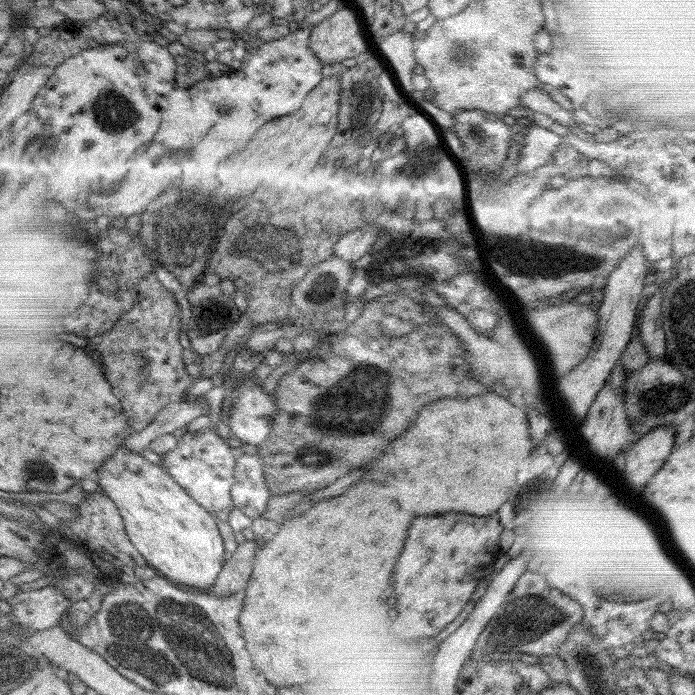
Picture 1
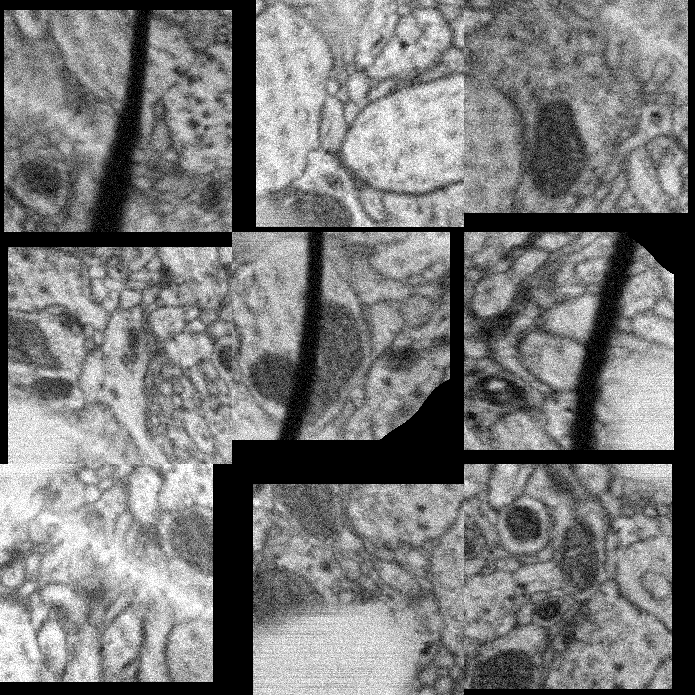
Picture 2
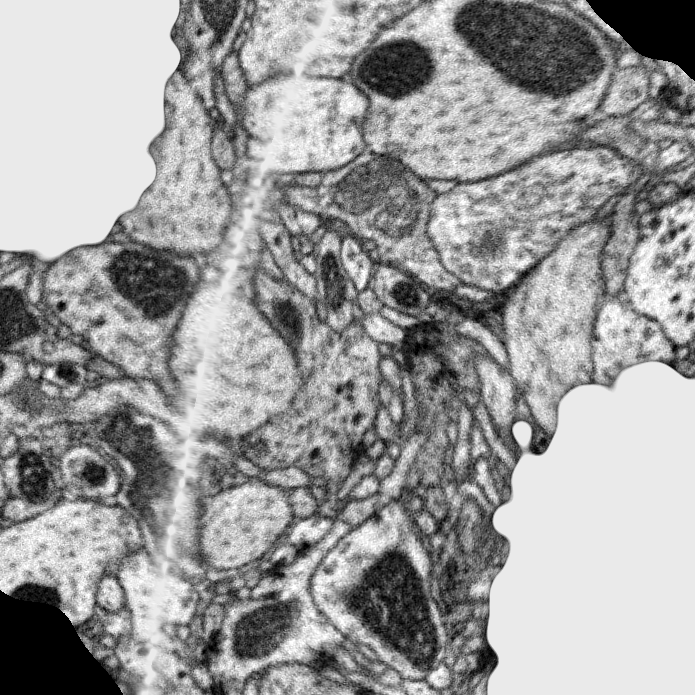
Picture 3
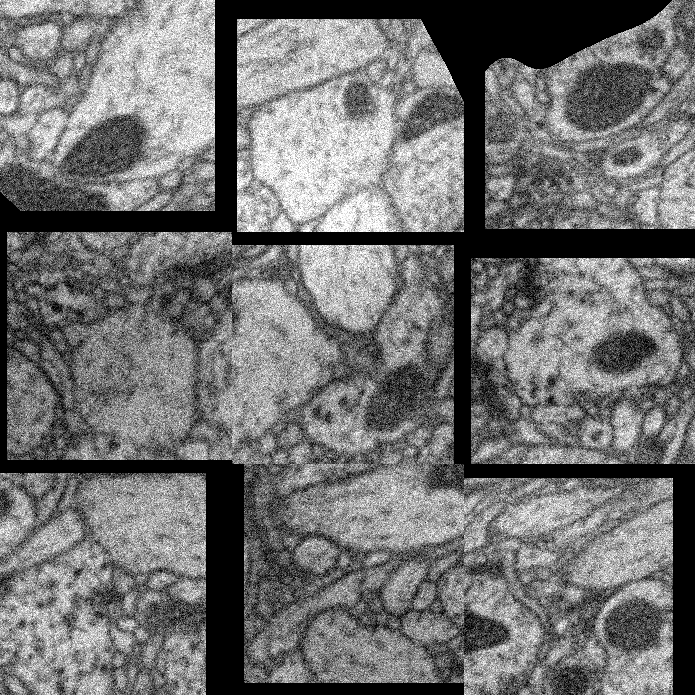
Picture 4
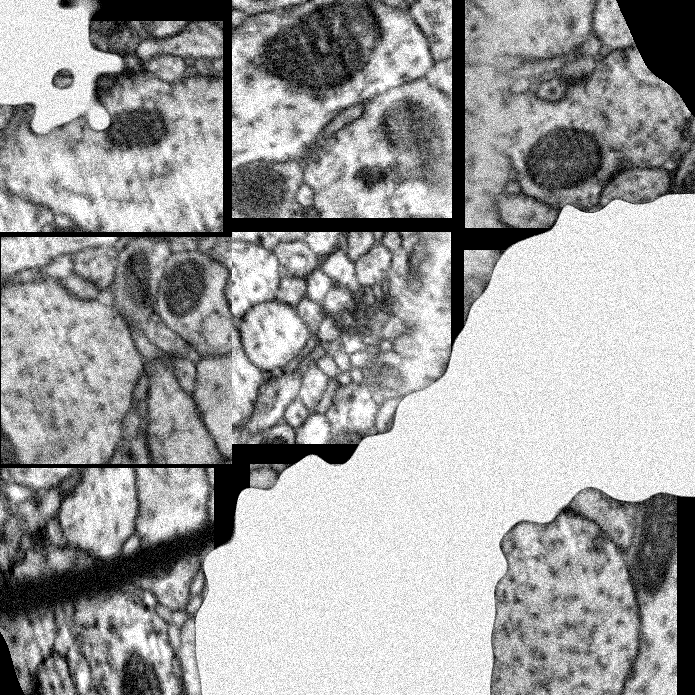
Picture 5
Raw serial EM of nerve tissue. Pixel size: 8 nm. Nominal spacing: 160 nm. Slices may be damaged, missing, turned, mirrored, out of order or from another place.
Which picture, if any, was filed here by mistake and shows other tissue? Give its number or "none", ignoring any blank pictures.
5

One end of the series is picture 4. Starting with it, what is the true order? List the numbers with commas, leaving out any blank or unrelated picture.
4, 3, 2, 1

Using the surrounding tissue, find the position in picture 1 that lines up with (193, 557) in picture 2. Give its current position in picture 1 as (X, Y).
(594, 244)

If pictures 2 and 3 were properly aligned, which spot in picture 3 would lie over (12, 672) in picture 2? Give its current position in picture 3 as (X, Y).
(55, 562)

